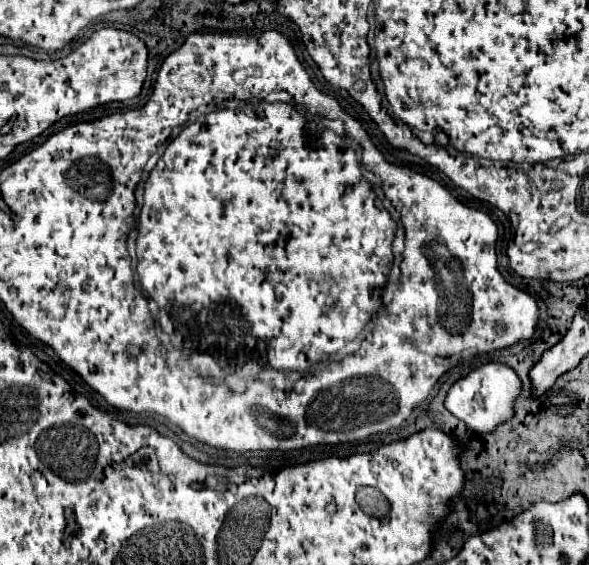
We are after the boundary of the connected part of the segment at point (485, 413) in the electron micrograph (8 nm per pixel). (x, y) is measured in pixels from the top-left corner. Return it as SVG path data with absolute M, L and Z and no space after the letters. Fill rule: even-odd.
M490 361L474 371L470 371L466 377L458 379L450 389L444 399L444 407L456 415L460 421L464 421L471 430L476 433L488 433L496 429L496 425L504 423L504 419L512 417L512 407L514 399L520 393L520 379L504 363Z

